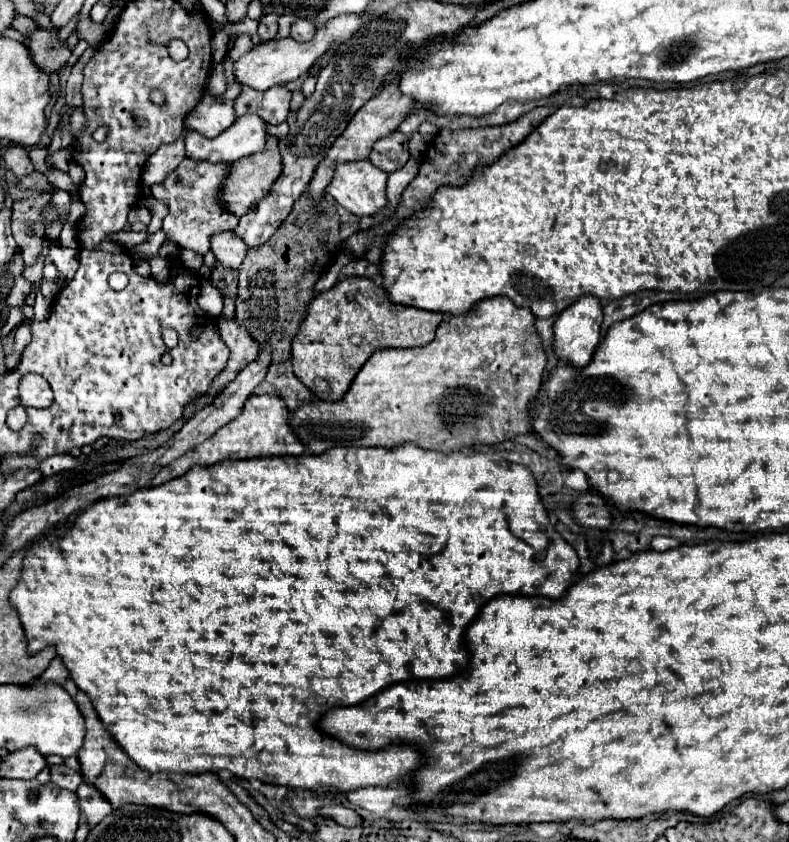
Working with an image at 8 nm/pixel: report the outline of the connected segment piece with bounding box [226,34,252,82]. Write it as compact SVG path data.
M240 34L240 36L234 40L234 48L230 48L230 52L228 52L228 62L226 62L228 82L234 82L234 78L232 78L232 64L234 64L234 60L238 60L238 58L240 58L242 54L246 54L250 48L252 48L252 42L250 42L250 36L248 36L248 34Z

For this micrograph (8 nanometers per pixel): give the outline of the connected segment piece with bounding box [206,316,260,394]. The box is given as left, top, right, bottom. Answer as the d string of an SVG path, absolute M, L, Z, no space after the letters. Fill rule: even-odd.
M224 316L220 318L222 320L218 322L218 328L220 328L222 340L230 348L230 360L206 394L218 394L228 382L232 382L238 376L238 372L246 364L250 364L258 356L258 350L260 350L258 342L248 334L248 330L242 324L238 324L236 320L226 320Z

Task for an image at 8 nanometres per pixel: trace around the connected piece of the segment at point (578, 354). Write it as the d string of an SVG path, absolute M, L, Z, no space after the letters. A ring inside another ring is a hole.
M580 298L580 302L568 306L554 322L554 350L558 358L578 368L590 364L600 344L602 318L602 302L594 298Z

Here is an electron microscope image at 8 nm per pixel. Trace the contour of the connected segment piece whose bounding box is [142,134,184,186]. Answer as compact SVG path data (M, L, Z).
M184 134L172 142L172 144L164 144L160 146L146 162L146 168L142 172L142 180L148 186L160 184L180 162L184 156Z

